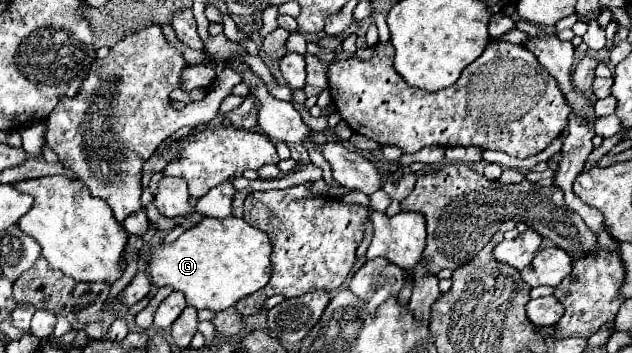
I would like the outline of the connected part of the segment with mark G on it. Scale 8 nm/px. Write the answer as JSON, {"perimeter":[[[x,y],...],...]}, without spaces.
{"perimeter":[[[204,217],[198,225],[186,229],[174,243],[170,245],[158,245],[152,253],[152,265],[150,265],[150,277],[158,287],[170,285],[176,291],[182,291],[186,295],[186,303],[196,309],[210,309],[210,311],[224,311],[228,307],[234,307],[242,297],[256,293],[258,289],[266,287],[272,275],[272,263],[270,263],[272,243],[266,233],[260,229],[248,225],[244,219],[238,217]]]}

